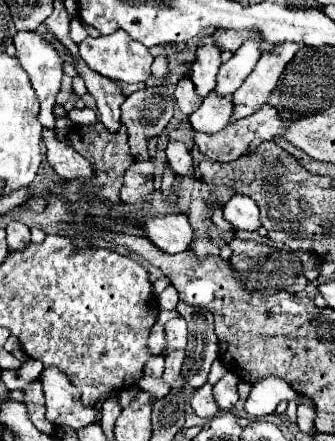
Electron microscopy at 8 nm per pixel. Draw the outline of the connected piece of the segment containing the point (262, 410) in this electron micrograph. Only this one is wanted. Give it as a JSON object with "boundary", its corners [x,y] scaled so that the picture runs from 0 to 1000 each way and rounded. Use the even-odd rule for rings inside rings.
{"boundary":[[[794,855],[752,873],[752,887],[734,905],[734,932],[746,946],[788,946],[818,937],[824,918],[848,905],[866,905],[872,882],[854,864],[824,855]]]}

